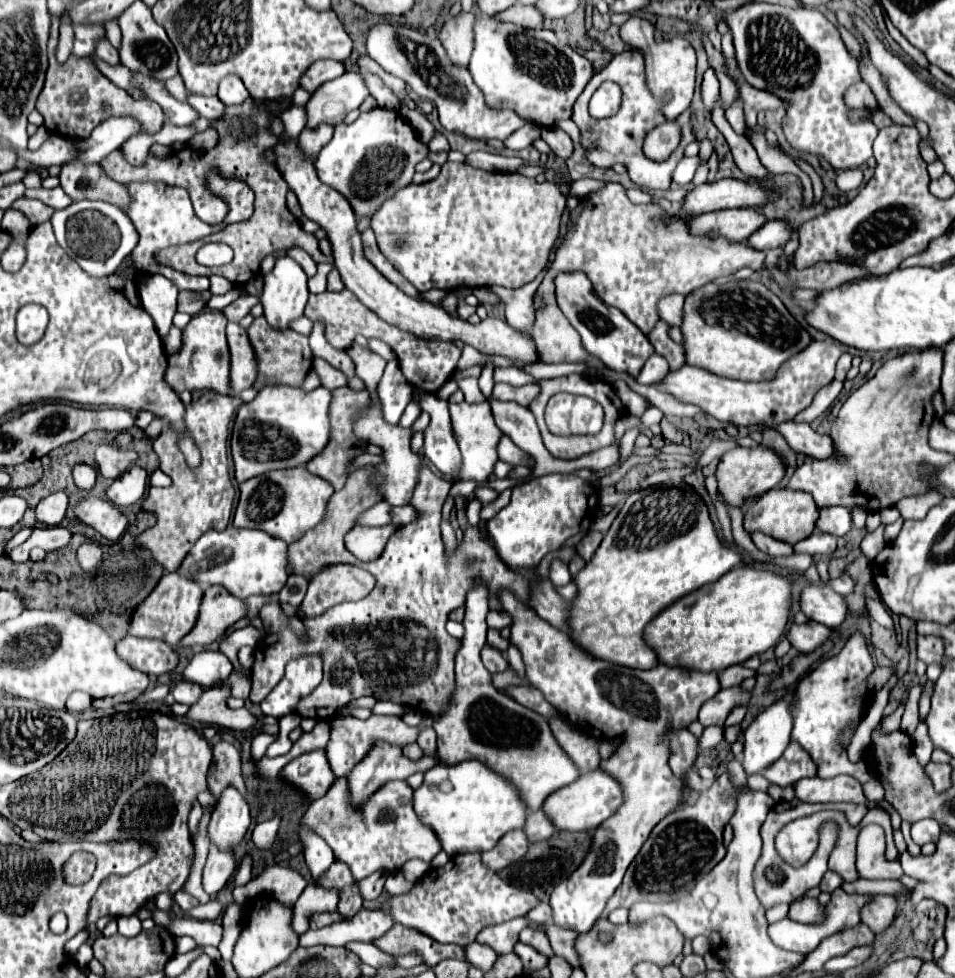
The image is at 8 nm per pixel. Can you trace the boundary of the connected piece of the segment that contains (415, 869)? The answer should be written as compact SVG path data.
M408 861L402 869L400 869L400 873L408 879L408 881L418 881L418 879L422 879L426 873L430 871L430 865L428 863L424 863L424 861Z

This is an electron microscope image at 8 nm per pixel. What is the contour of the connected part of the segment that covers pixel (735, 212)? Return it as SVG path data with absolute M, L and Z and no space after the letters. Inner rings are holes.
M750 207L722 209L692 217L688 221L688 231L694 235L724 235L724 239L734 243L744 243L756 229L764 225L766 217Z

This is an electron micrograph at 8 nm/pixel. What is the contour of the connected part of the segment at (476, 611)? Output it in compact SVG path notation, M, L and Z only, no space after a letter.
M476 583L466 595L466 633L462 637L462 649L456 655L456 689L448 707L432 725L438 735L436 757L446 765L476 759L486 767L492 767L492 771L502 773L516 791L520 791L520 797L528 803L528 811L538 811L544 799L556 789L572 783L580 775L580 769L558 747L548 721L542 715L522 707L492 685L492 675L480 661L480 651L486 645L488 611L488 587Z

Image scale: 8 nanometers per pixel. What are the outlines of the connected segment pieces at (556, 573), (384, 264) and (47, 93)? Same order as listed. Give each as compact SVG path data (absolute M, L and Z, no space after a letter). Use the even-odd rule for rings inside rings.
M560 561L550 563L550 579L552 579L552 583L554 583L556 587L570 583L570 581L572 581L572 575L570 575L570 571L568 571L568 565L566 565L566 563L560 563Z
M368 229L368 231L362 233L362 243L364 243L364 253L366 253L368 261L370 261L390 283L394 283L394 285L396 285L398 289L402 289L406 295L410 295L410 297L414 297L414 299L420 299L422 293L420 293L416 287L412 287L412 283L408 283L408 281L388 263L388 259L380 253L372 229Z
M54 16L51 19L50 39L48 39L50 67L48 67L48 77L45 77L44 89L42 89L38 103L36 103L36 109L44 117L46 129L52 133L60 133L62 137L86 139L100 121L114 115L114 117L136 119L140 123L140 127L144 127L144 133L148 133L148 135L157 133L164 123L164 113L160 111L160 105L152 103L150 99L146 99L146 101L132 99L124 89L116 87L108 77L104 77L90 57L76 59L74 55L70 55L66 63L58 63L56 47L58 47L58 32L61 21ZM104 101L108 103L108 109L100 109L100 105Z

